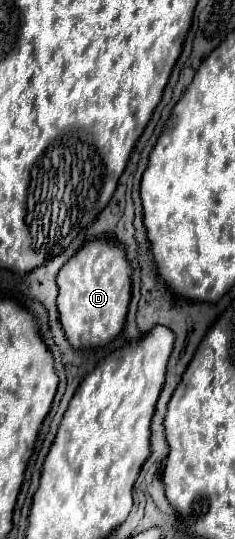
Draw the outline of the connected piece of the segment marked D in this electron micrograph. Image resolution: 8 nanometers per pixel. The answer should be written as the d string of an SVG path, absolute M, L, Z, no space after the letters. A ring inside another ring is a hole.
M108 238L86 242L58 272L58 312L66 338L74 348L104 346L116 338L126 322L132 290L132 266L126 258L126 248ZM80 326L80 342L78 342Z

